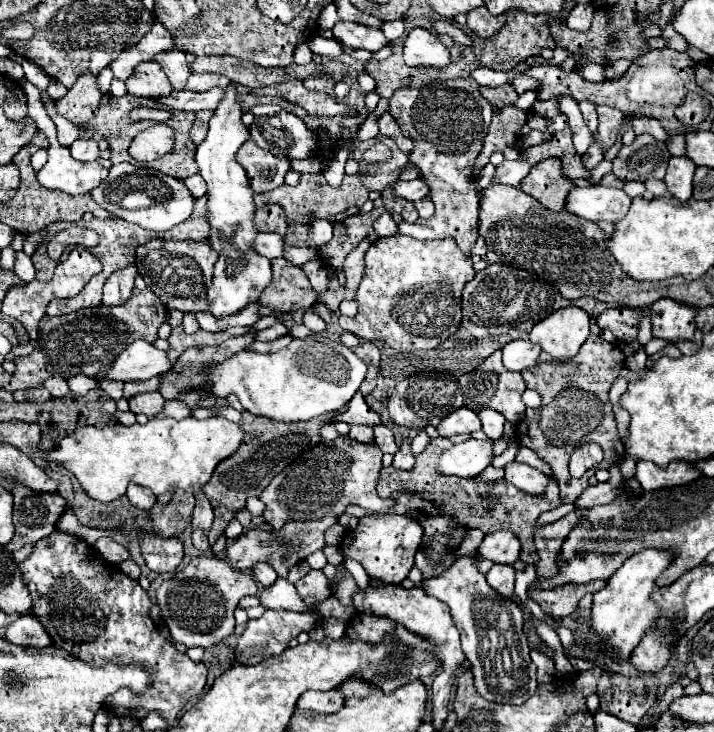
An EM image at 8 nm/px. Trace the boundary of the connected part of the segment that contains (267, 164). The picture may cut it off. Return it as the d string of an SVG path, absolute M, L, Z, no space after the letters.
M249 140L243 144L243 148L237 152L237 162L245 168L251 188L261 194L275 190L283 184L283 176L289 170L289 160L277 158L271 152L261 150L255 140Z

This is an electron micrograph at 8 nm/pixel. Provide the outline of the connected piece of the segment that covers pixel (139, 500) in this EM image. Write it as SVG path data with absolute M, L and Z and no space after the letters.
M129 484L127 488L127 498L129 502L139 508L139 510L149 510L155 504L155 494L149 492L147 488L141 488L137 484Z

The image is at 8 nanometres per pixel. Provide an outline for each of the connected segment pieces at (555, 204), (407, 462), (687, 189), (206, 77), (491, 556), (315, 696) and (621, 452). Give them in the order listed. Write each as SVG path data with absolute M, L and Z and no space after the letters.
M547 158L529 172L519 188L537 198L545 208L563 210L569 192L575 188L573 180L563 174L563 164L557 158Z
M401 446L393 458L393 466L399 470L409 470L409 468L413 468L413 464L415 464L415 458L413 458L409 446Z
M673 156L673 158L669 158L667 174L665 174L663 180L665 180L667 190L671 192L671 196L675 196L681 202L691 198L695 168L697 166L687 156Z
M191 74L189 76L189 82L187 82L187 88L189 90L195 90L195 92L203 92L203 90L209 90L213 86L219 86L219 88L227 88L231 84L229 78L221 76L221 74Z
M499 530L485 536L483 544L479 546L479 554L487 560L493 560L497 564L509 564L513 566L519 560L521 554L521 542L511 530Z
M307 690L301 700L297 702L297 710L311 710L311 712L321 712L321 714L333 714L341 708L343 696L337 690L329 692L317 692L317 690Z
M591 334L575 358L557 360L547 352L541 352L539 364L521 372L527 382L527 388L537 390L543 398L553 400L537 410L529 408L525 418L517 424L515 434L521 446L531 448L539 458L543 458L551 466L553 476L561 486L561 498L567 502L573 502L581 494L581 490L587 488L587 480L571 478L567 470L569 456L575 452L575 448L587 442L599 444L605 450L605 462L601 462L605 464L605 468L609 468L611 458L613 462L619 462L625 456L625 448L621 444L621 436L617 432L613 408L609 402L609 390L623 366L625 366L623 350L615 344L605 342L601 336Z

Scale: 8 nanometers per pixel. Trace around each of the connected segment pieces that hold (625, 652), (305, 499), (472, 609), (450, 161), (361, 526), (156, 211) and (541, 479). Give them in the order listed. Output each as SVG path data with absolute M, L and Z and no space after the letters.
M647 548L643 552L633 554L625 560L625 564L607 580L605 590L593 594L593 610L591 610L591 626L593 630L611 644L609 654L615 660L627 660L633 648L641 642L645 632L655 626L659 618L659 604L653 600L655 578L675 560L671 550Z
M335 438L333 442L321 442L309 450L309 454L299 456L299 462L289 464L283 472L279 472L269 486L263 490L263 502L265 502L265 522L271 524L275 530L285 526L291 520L321 520L325 516L341 516L349 504L357 504L372 513L384 513L391 506L390 499L381 499L375 486L377 486L377 472L381 472L381 450L375 442L357 442L353 438Z
M461 556L449 572L421 584L429 596L439 598L451 608L451 616L461 632L461 648L471 662L477 692L485 700L501 700L509 704L523 704L537 688L535 664L529 658L529 642L523 632L523 612L511 600L497 596L479 572L481 556Z
M473 78L429 82L423 88L401 88L389 100L389 112L397 120L401 132L413 140L409 160L421 170L423 180L433 188L435 214L415 224L399 222L399 232L419 238L445 238L453 236L459 248L469 254L477 240L477 186L469 184L469 174L477 154L481 152L485 132L491 124L493 108L479 92Z
M367 514L359 520L357 528L351 532L345 532L339 548L345 558L357 560L365 572L381 582L387 584L401 584L399 578L407 578L409 570L413 568L413 558L415 552L421 544L423 538L423 528L419 520L403 514Z
M129 162L111 166L109 176L97 188L91 190L91 196L101 208L111 212L113 216L119 216L129 224L137 224L145 230L155 232L165 232L185 222L195 208L195 198L191 196L183 180L159 174L159 170L155 168L145 168L143 164Z
M509 462L505 466L505 480L529 494L543 494L545 484L547 484L545 474L541 474L539 470L531 468L527 464L521 464L521 462Z

